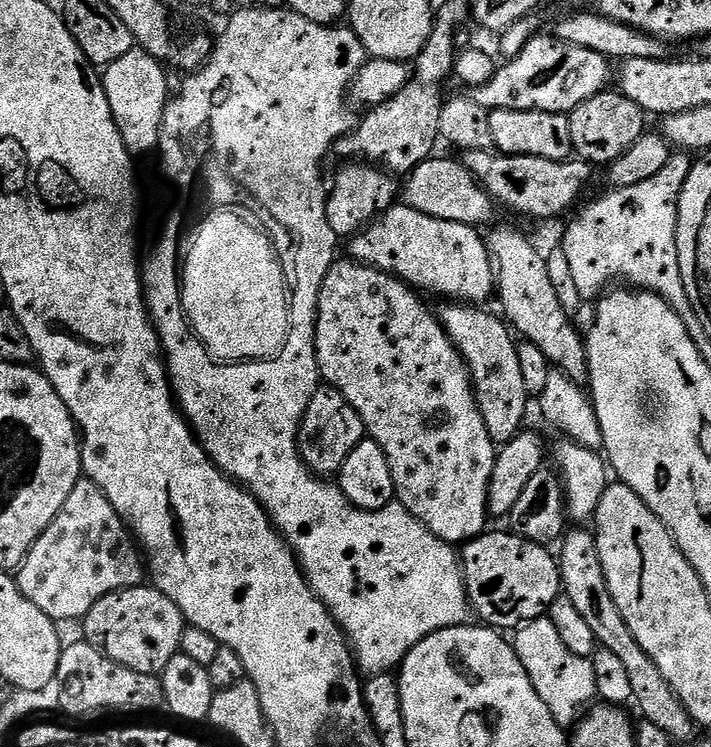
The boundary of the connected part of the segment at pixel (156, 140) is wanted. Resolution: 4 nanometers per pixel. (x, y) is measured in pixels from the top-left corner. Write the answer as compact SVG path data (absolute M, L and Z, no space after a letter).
M139 46L132 47L129 52L122 54L122 58L118 58L118 62L103 69L102 79L106 102L110 102L110 114L118 126L118 134L122 134L126 150L133 158L147 157L162 144L160 127L170 99L166 90L166 76L165 65Z

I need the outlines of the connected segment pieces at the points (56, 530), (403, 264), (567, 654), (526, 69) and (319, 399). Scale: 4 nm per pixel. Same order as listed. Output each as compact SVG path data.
M82 478L70 490L66 506L34 542L14 579L22 594L51 620L80 622L106 594L141 587L146 580L146 564L128 525L110 506L110 498L94 481Z
M397 202L347 241L347 255L375 271L391 272L393 277L403 280L413 289L425 288L428 292L448 296L444 298L452 302L484 306L491 296L493 299L497 291L496 270L488 253L485 237L476 232L479 231L471 224L446 222L442 218L422 214L422 210L414 210L408 204Z
M548 615L539 616L528 624L521 624L515 629L510 643L518 654L518 662L526 666L526 674L530 674L530 682L534 682L534 690L538 690L538 698L546 702L550 714L554 714L554 722L568 730L580 723L585 712L597 703L598 681L594 679L594 666L586 656L574 654L562 642L557 627Z
M537 34L525 46L522 54L497 67L494 78L478 86L471 97L478 106L494 110L538 110L570 114L582 102L599 96L609 87L610 61L594 50L582 50L582 46L570 46L555 35Z
M320 387L314 398L310 398L310 406L300 423L298 443L305 466L321 478L335 477L342 470L342 462L350 458L350 450L354 450L354 446L358 446L358 442L365 438L364 423L358 410L354 410L354 406L346 402L346 398L338 389Z

